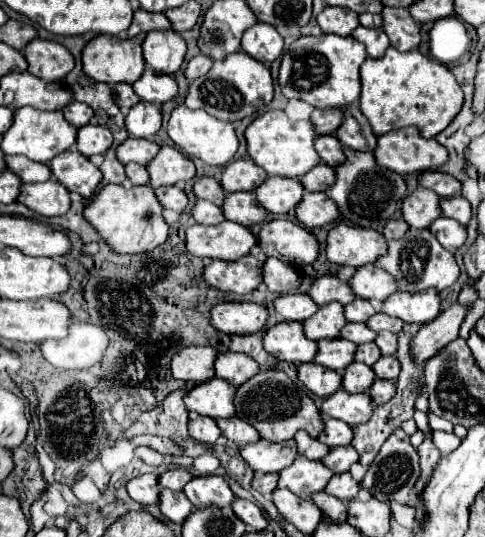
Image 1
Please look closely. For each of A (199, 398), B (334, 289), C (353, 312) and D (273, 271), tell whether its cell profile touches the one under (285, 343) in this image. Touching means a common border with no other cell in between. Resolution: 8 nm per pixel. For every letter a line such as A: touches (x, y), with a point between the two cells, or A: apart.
A: apart
B: apart
C: apart
D: apart

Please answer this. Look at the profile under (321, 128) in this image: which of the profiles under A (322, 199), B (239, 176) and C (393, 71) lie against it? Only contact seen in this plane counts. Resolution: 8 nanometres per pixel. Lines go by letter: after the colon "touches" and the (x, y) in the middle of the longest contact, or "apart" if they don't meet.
A: apart
B: apart
C: apart

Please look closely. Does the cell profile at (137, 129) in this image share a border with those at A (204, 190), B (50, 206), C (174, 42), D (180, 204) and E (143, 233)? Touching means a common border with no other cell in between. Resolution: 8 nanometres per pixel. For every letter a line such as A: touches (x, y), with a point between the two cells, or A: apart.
A: apart
B: apart
C: apart
D: apart
E: apart

